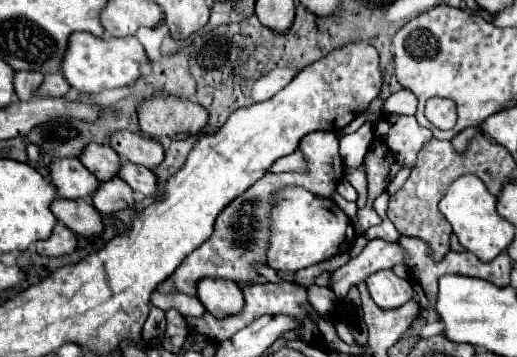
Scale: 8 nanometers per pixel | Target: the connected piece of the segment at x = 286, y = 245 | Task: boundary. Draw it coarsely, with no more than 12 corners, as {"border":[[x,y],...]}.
{"border":[[279,191],[267,263],[299,271],[353,247],[333,199]]}

